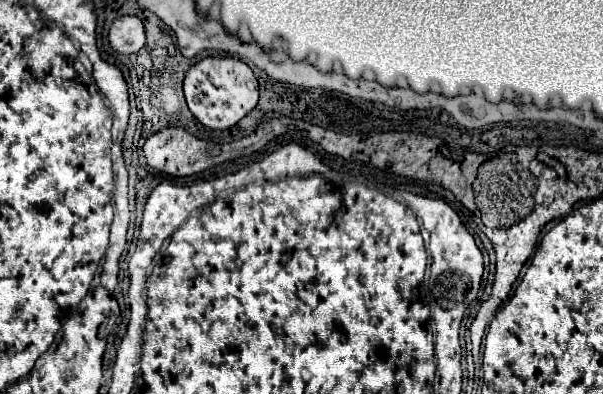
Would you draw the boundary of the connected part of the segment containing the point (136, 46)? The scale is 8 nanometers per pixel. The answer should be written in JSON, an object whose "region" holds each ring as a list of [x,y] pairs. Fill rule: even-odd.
{"region":[[[123,16],[111,24],[109,44],[119,54],[135,54],[145,44],[145,28],[137,16]]]}

